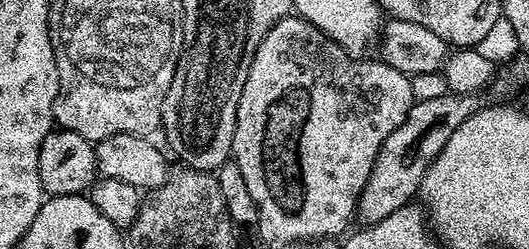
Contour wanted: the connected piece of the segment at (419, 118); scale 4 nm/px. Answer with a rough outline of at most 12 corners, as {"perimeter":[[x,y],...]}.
{"perimeter":[[478,93],[414,103],[377,152],[355,209],[374,225],[415,198]]}

